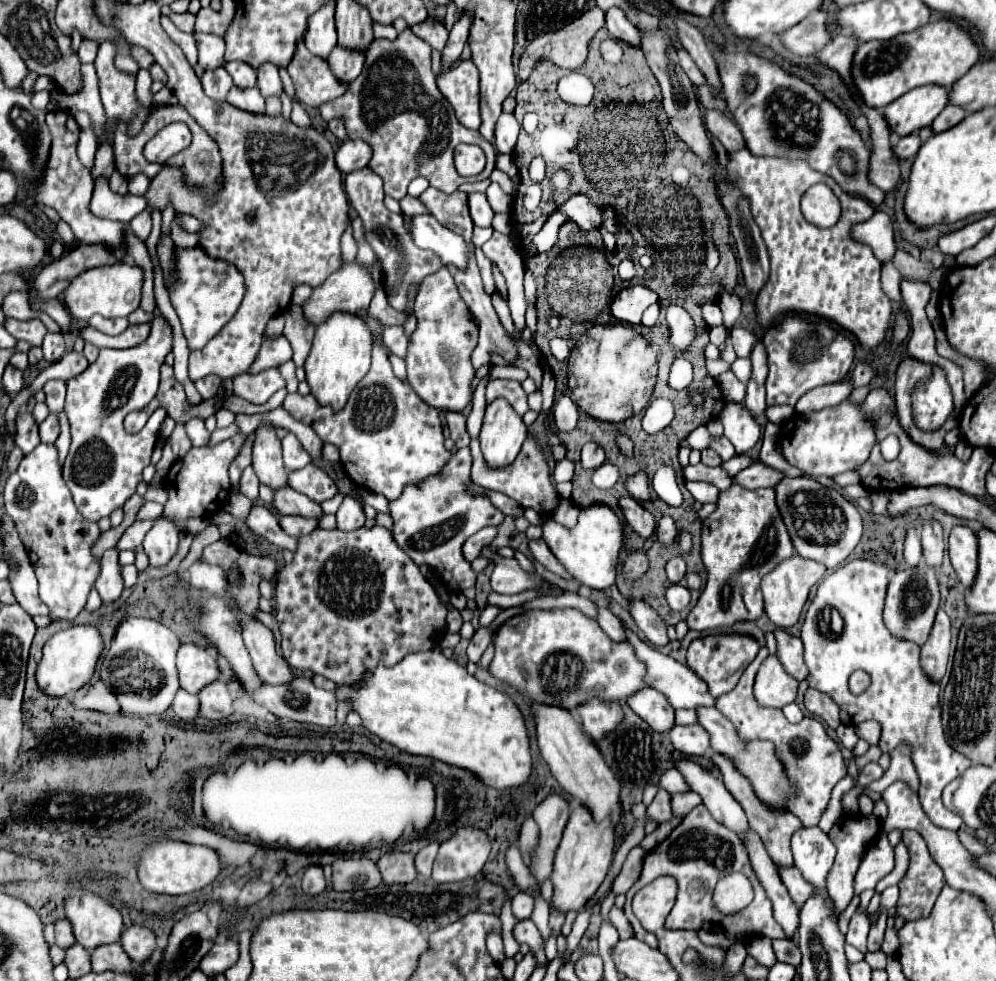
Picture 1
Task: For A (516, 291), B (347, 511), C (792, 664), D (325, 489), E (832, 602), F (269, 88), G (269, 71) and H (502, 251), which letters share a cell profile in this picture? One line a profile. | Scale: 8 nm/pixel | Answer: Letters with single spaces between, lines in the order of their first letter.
A H
B
C
D
E
F G

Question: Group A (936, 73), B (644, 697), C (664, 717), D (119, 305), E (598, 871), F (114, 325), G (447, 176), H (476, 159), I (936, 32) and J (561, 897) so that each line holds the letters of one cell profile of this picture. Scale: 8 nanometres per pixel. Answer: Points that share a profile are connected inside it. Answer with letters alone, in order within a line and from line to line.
A I
B C
D
E J
F
G
H

